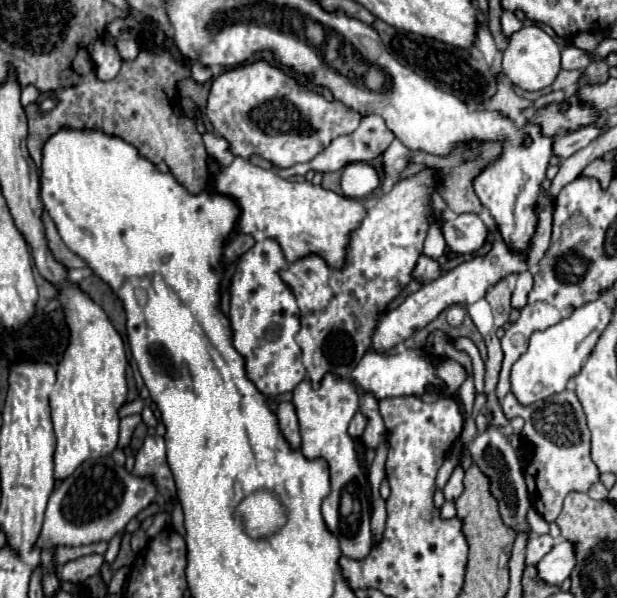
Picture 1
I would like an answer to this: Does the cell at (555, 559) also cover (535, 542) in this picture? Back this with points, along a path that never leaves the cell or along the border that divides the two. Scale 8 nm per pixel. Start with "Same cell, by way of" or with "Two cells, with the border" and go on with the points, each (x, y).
Two cells, with the border (537, 565), (552, 550), (556, 540)

